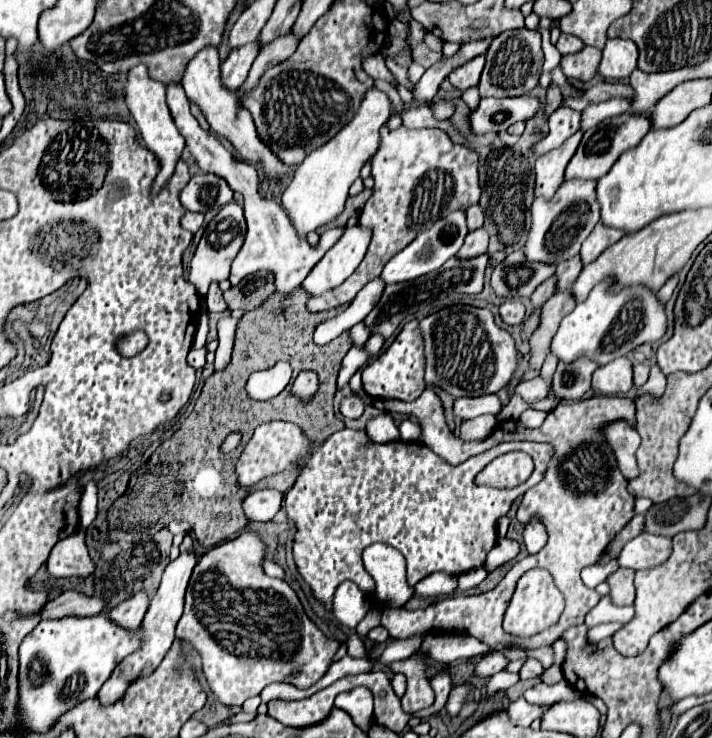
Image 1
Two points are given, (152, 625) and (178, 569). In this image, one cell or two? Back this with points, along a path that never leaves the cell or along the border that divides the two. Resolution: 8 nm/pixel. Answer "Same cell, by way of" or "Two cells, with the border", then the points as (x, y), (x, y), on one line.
Same cell, by way of (156, 622)

